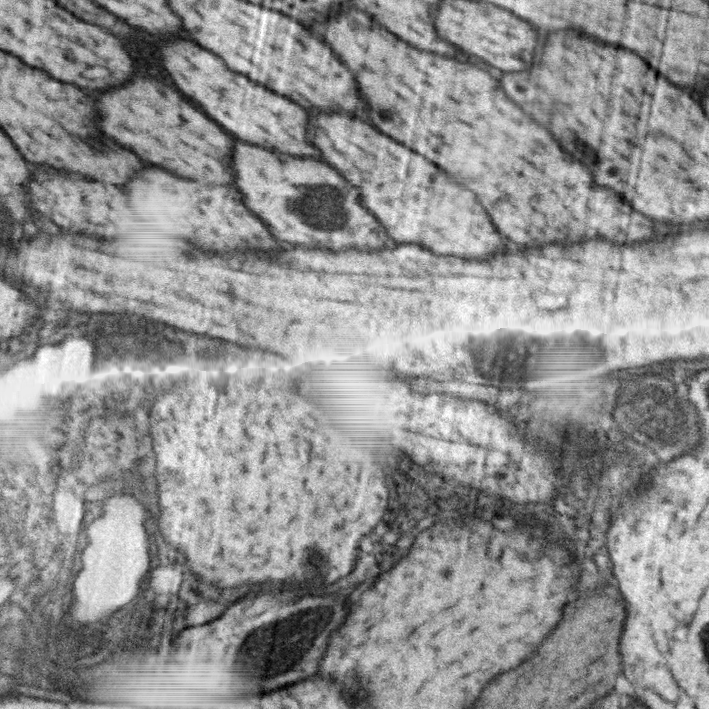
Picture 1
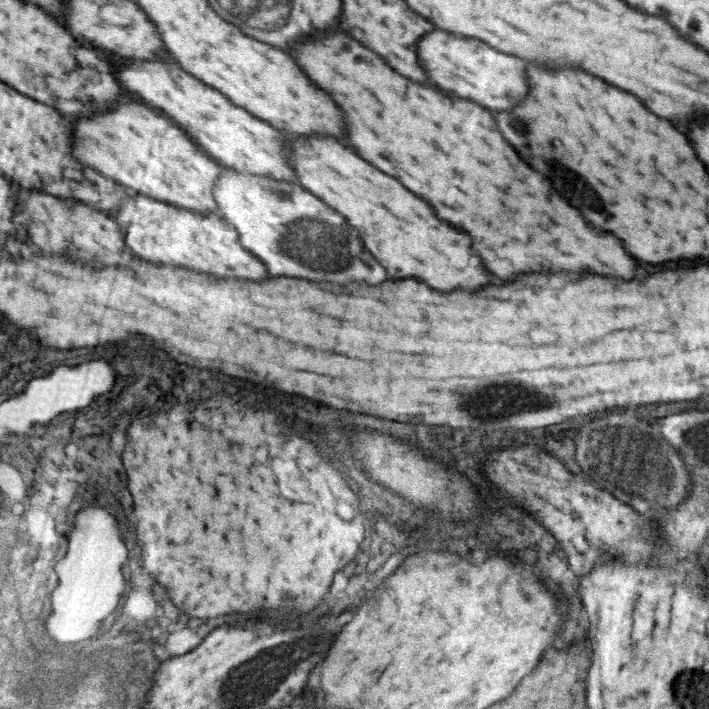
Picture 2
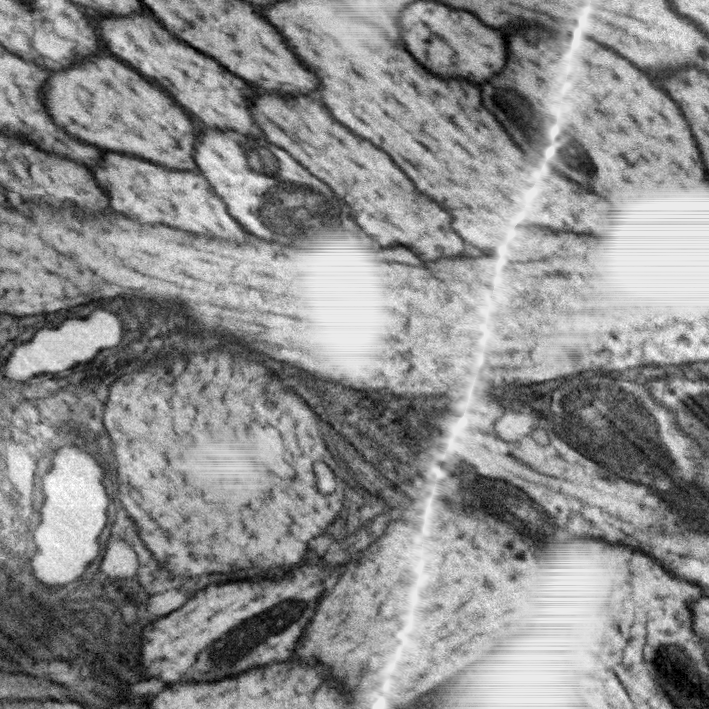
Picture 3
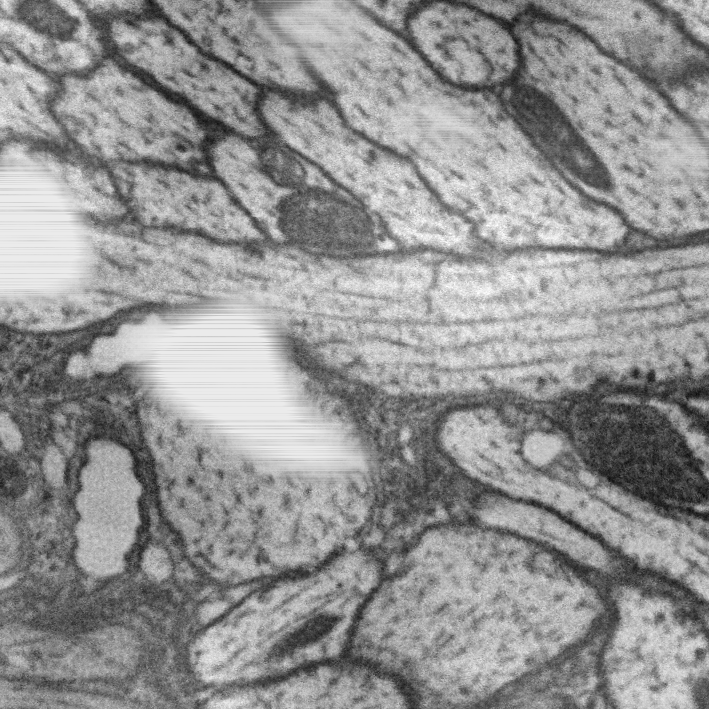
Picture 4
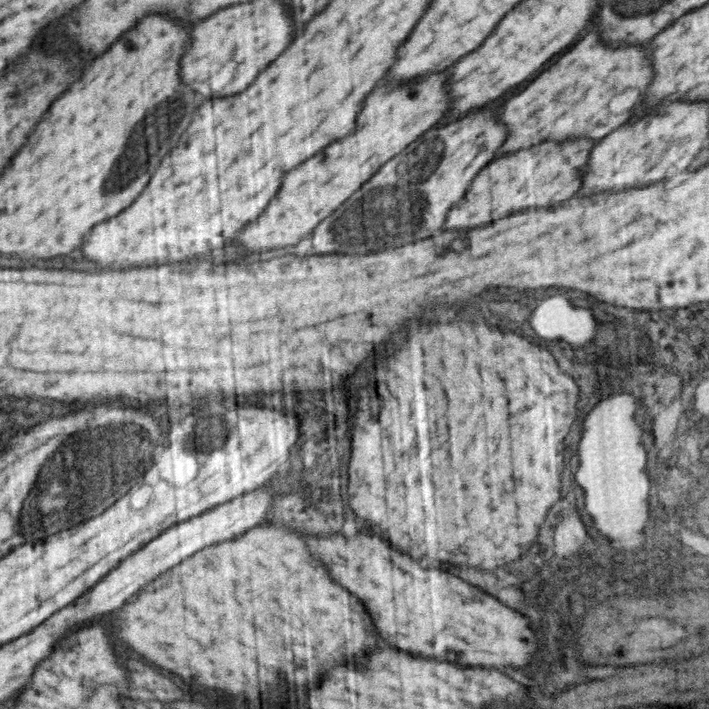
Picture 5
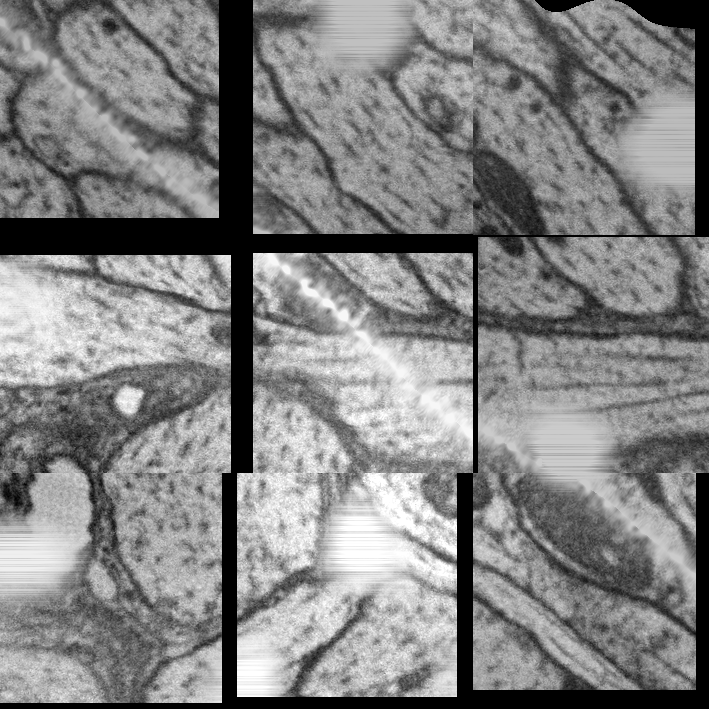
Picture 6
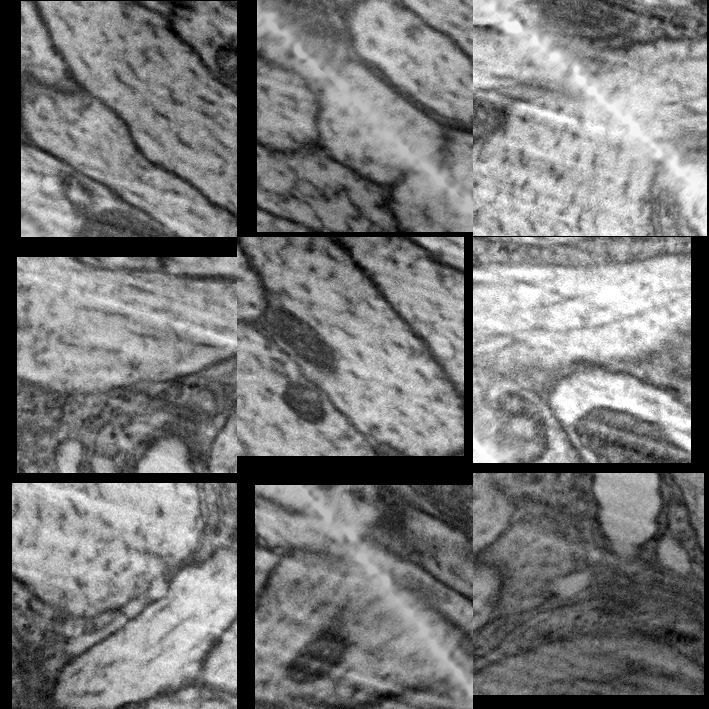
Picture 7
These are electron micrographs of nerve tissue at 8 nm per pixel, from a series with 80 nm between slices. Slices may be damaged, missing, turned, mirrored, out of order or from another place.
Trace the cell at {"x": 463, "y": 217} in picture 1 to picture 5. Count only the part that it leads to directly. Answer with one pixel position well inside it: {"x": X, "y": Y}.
{"x": 391, "y": 118}

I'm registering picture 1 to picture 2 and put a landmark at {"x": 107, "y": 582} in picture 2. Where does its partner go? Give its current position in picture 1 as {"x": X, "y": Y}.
{"x": 138, "y": 546}

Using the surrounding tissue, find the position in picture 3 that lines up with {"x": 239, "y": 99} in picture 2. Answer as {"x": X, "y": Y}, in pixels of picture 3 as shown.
{"x": 230, "y": 68}

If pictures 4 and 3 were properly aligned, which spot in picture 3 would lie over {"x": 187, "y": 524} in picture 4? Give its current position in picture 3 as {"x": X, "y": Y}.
{"x": 155, "y": 510}

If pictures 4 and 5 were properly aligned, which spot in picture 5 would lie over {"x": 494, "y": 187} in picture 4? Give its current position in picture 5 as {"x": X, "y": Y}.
{"x": 206, "y": 201}

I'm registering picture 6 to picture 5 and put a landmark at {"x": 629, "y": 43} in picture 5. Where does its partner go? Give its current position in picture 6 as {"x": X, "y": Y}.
{"x": 45, "y": 87}

